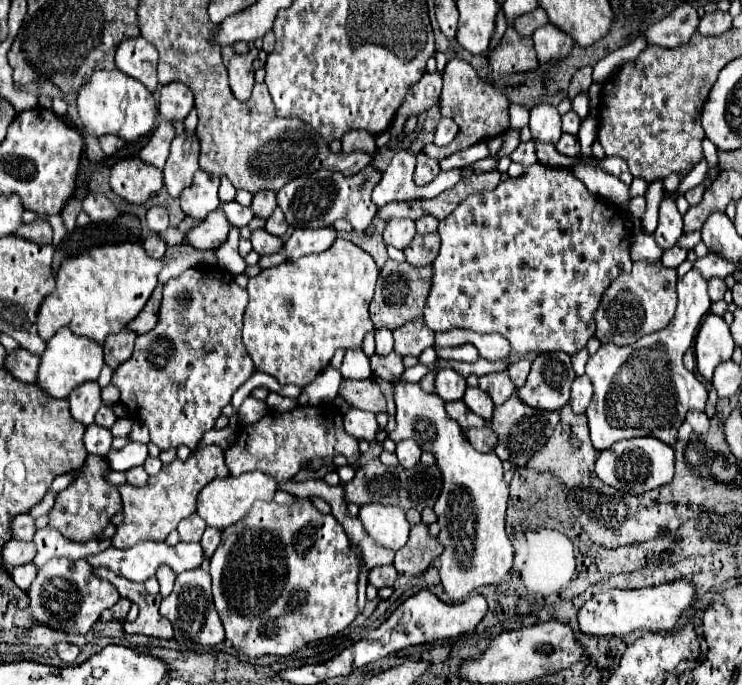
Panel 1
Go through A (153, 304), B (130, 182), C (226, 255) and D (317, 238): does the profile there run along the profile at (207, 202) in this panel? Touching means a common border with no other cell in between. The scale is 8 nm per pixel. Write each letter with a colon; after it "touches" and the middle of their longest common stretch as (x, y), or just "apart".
A: apart
B: apart
C: apart
D: apart

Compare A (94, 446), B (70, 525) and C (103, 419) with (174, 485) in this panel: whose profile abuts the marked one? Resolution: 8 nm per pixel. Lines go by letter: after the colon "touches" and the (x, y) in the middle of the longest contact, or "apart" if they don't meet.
A: apart
B: touches (121, 499)
C: apart

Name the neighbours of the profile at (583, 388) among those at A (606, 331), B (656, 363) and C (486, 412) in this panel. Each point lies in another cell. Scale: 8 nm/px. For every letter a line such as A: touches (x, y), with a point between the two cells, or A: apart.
A: apart
B: touches (592, 391)
C: apart

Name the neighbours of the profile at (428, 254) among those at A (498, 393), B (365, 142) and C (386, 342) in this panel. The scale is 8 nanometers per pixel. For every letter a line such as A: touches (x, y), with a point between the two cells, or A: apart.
A: apart
B: apart
C: apart

